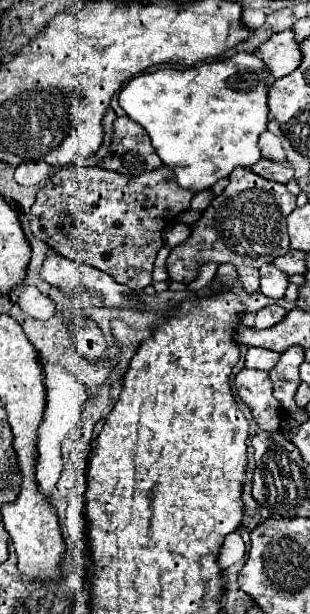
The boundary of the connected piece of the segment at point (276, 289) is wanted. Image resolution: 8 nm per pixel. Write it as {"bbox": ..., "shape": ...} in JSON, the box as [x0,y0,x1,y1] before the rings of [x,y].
{"bbox":[261,263,289,299],"shape":[[[267,263],[261,267],[261,293],[271,299],[281,299],[285,295],[289,281],[287,273],[279,271],[273,263]]]}

